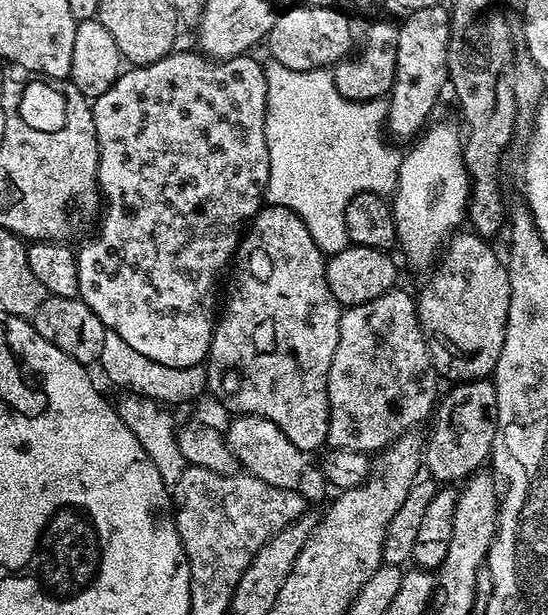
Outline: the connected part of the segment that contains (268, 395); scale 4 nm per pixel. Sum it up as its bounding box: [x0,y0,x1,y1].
[206,206,342,454]

